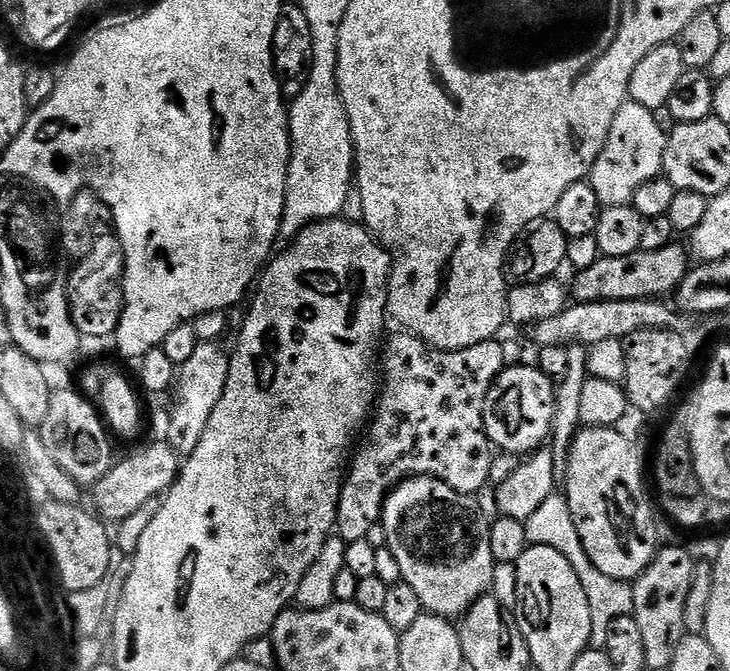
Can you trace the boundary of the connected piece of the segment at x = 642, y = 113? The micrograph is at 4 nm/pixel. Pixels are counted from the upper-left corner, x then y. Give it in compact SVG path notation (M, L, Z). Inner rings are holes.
M627 99L614 114L610 134L602 146L602 154L588 173L587 183L592 185L598 202L604 208L631 205L635 192L646 182L661 179L664 170L664 155L668 145L666 128L656 121L657 113L638 102Z

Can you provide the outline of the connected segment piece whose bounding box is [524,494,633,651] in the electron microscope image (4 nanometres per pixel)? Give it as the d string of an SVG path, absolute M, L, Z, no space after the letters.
M553 494L546 499L540 508L524 522L527 543L530 546L544 545L558 550L560 554L574 567L574 572L586 593L586 600L590 607L591 642L589 647L603 651L606 644L606 634L609 632L610 622L615 618L631 615L633 610L633 590L631 585L620 579L610 578L598 570L585 553L581 539L578 538L577 527L574 526L573 516L570 514L568 499L562 494Z

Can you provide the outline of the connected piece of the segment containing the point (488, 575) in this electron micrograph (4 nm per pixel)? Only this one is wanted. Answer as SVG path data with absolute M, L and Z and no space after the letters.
M409 476L395 485L384 498L382 521L386 547L397 559L401 567L401 581L409 584L418 596L418 602L425 613L445 618L459 618L479 596L485 595L492 584L494 561L488 541L489 529L480 521L478 513L472 509L473 501L467 496L459 496L450 486L446 486L433 476Z

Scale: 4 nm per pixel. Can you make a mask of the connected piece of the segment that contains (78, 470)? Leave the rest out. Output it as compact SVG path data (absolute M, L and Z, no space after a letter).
M53 391L46 418L38 425L38 431L46 453L54 458L54 462L79 485L91 486L112 469L113 441L95 403L77 392Z

